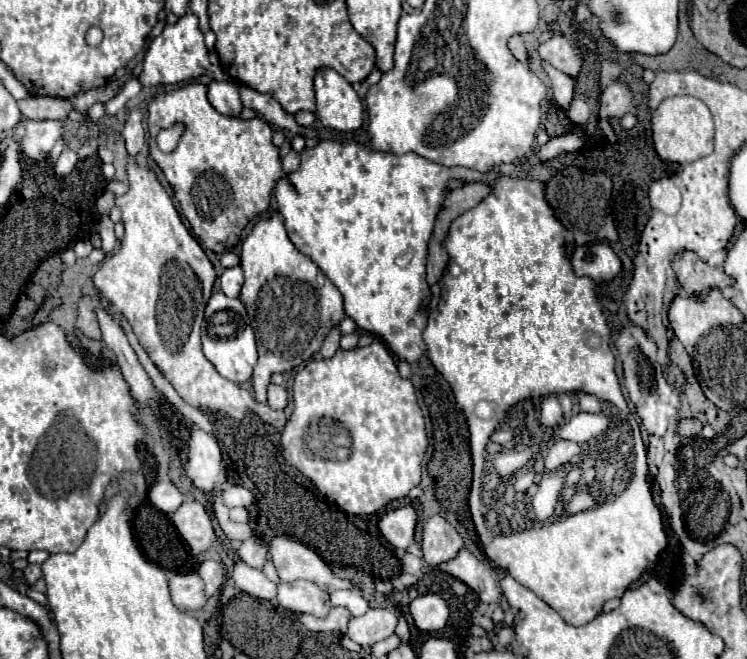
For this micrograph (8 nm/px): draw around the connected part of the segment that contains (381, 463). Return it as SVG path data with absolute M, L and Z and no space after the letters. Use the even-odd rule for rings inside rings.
M374 342L370 346L352 348L352 350L338 348L332 358L308 360L308 364L296 374L294 384L292 384L292 414L290 414L290 418L282 430L284 458L290 466L300 470L304 476L308 476L314 482L314 486L318 488L318 492L322 492L328 500L336 502L344 512L348 512L348 514L372 514L380 508L386 508L388 502L408 496L408 492L420 484L422 460L426 456L426 448L428 448L428 438L426 438L426 430L424 430L424 416L422 416L422 410L418 406L414 386L410 380L406 380L398 374L394 356L390 354L390 350L382 342Z

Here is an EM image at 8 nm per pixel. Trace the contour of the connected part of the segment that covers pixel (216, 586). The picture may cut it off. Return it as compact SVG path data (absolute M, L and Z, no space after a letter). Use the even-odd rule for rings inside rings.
M204 560L200 564L200 568L198 568L198 574L200 574L200 578L206 584L204 592L208 596L212 596L214 592L220 590L220 586L224 582L224 564L218 562L218 560Z

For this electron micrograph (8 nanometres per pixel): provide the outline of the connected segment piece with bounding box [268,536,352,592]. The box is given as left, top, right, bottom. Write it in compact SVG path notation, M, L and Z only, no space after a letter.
M274 536L268 544L268 554L278 570L282 582L310 580L324 592L334 592L340 588L352 588L350 582L340 580L332 574L330 566L312 548L288 536Z

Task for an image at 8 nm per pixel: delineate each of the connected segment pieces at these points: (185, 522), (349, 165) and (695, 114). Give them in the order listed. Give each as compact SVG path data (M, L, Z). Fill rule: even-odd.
M186 500L174 514L174 526L178 528L180 536L186 540L186 544L190 546L190 552L194 556L206 552L214 542L216 542L216 534L212 528L212 520L206 514L204 506L194 502L194 500Z
M322 140L316 148L302 150L300 170L288 174L286 180L280 180L274 192L290 242L304 256L308 256L340 290L344 296L346 316L354 318L360 330L376 334L396 354L396 358L402 358L410 364L416 362L426 350L422 332L426 328L426 306L430 300L430 286L426 284L424 268L428 240L432 236L436 214L446 198L446 182L454 176L466 182L482 180L482 174L476 170L460 166L446 168L412 152L396 156L388 152L376 152L358 142L340 144ZM408 248L412 248L414 254L406 264Z
M672 96L662 100L652 112L652 140L658 156L666 162L688 164L708 156L714 148L714 122L708 106L692 96Z

